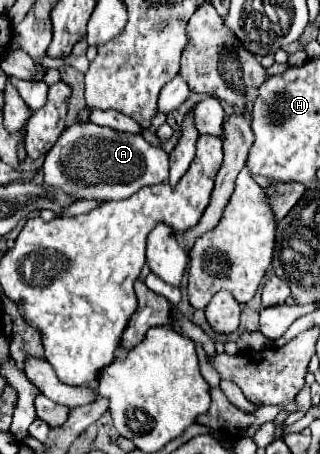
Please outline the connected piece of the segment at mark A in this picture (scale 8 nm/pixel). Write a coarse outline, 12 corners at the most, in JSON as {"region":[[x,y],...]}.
{"region":[[78,122],[46,154],[46,186],[124,200],[168,180],[140,134]]}

